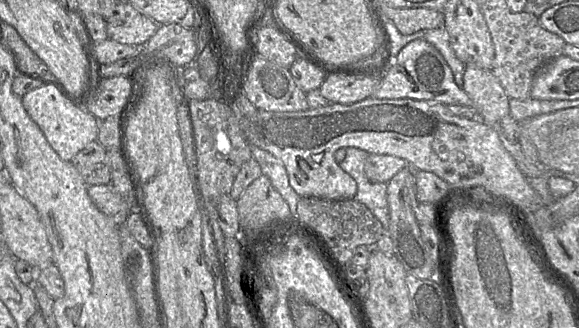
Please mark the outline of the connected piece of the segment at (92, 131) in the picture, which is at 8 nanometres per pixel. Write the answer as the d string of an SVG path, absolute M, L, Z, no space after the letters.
M41 84L26 93L21 101L30 118L38 125L49 145L62 160L70 161L86 145L97 140L99 122L103 120L98 120L85 108L73 105L56 87Z

